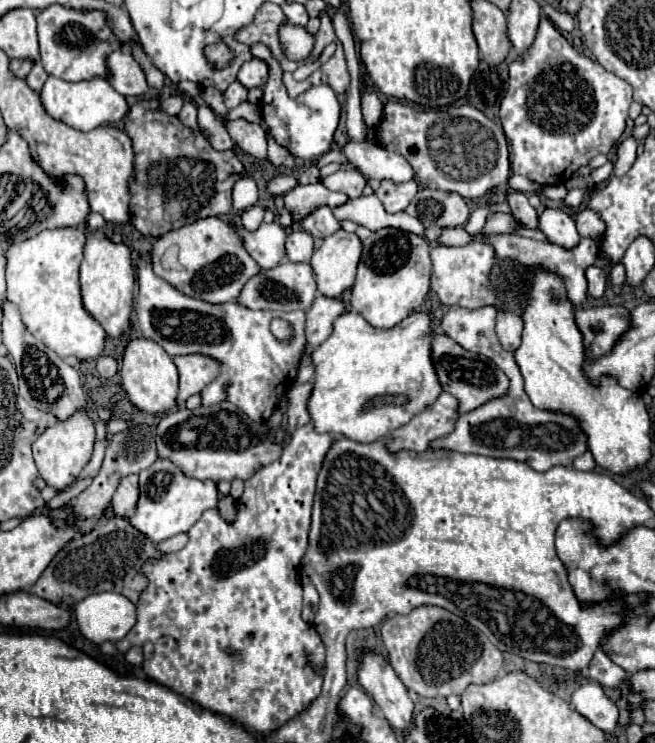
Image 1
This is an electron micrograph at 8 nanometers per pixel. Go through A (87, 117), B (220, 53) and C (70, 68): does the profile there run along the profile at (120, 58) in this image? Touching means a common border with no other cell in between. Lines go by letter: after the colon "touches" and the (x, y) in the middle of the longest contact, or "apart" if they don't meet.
A: touches (116, 90)
B: apart
C: touches (105, 61)

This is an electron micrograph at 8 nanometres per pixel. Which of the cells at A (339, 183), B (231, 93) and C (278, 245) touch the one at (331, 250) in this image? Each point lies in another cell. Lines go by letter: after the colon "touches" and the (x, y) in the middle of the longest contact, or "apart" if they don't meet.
A: apart
B: apart
C: apart

